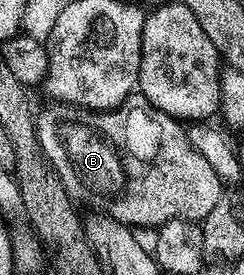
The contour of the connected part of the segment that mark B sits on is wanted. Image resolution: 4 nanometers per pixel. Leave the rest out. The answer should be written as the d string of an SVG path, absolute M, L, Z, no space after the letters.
M132 94L127 97L124 104L117 108L112 108L110 112L89 112L86 108L77 108L74 104L61 104L58 102L50 105L43 113L38 113L35 133L39 136L39 146L46 163L55 167L58 183L62 184L67 195L76 201L84 200L87 204L92 204L92 209L98 210L102 215L111 216L114 220L119 220L122 224L134 226L136 229L158 226L167 220L194 220L198 221L203 218L208 209L215 206L217 200L225 191L224 181L220 180L219 175L209 166L209 162L201 153L196 152L195 147L191 144L191 139L187 136L187 128L180 121L174 120L169 114L157 110L141 94Z

